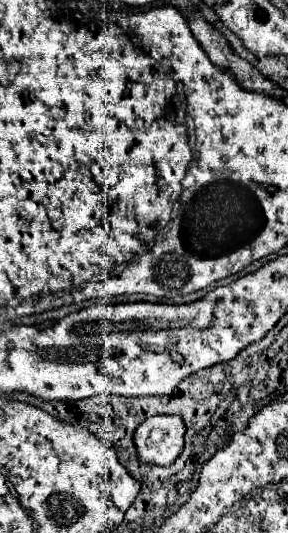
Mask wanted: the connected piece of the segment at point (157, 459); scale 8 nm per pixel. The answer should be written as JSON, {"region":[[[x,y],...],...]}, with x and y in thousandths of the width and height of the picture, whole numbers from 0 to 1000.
{"region":[[[552,779],[497,790],[462,831],[483,865],[503,872],[594,872],[635,846],[642,797],[608,779]]]}

